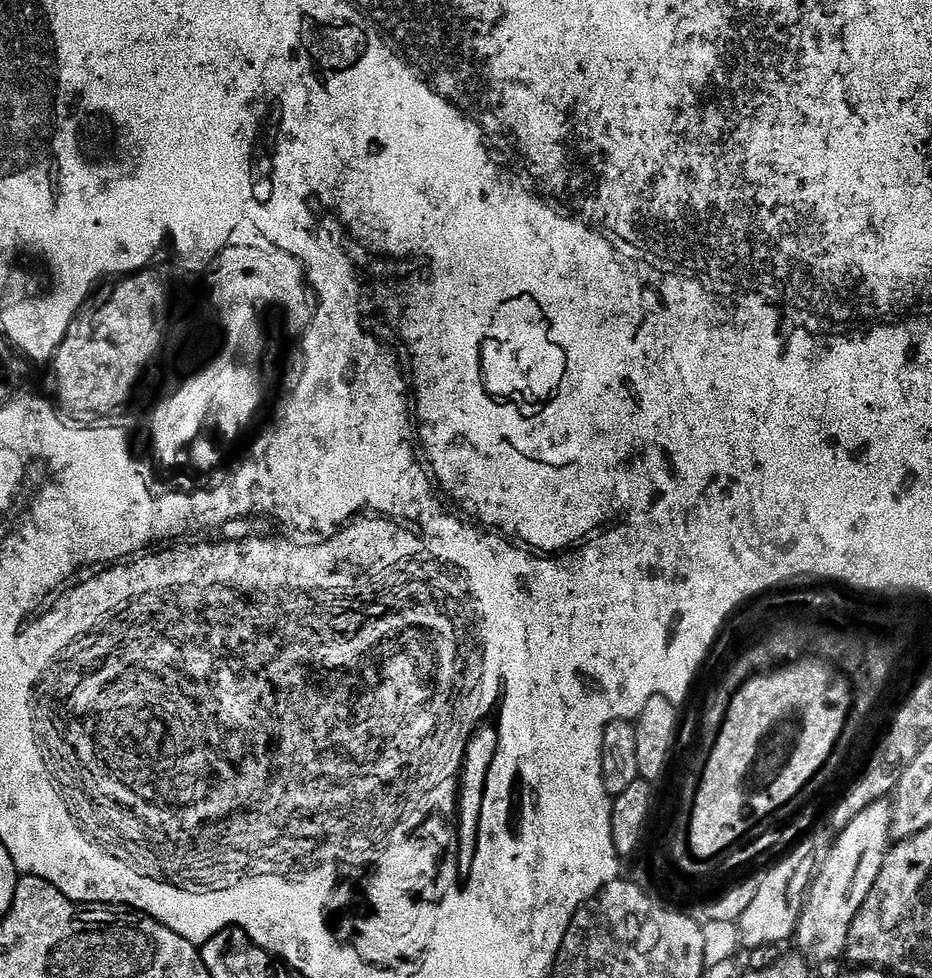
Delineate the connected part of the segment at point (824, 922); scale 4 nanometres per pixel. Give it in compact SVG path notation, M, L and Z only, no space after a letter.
M889 799L879 800L878 802L871 803L870 806L866 806L865 810L862 810L861 814L856 814L852 820L847 824L847 827L841 832L840 835L831 843L829 847L829 854L825 855L819 870L817 871L816 876L813 877L813 881L809 887L809 894L807 901L805 901L804 908L800 912L799 922L796 924L796 934L794 937L795 943L798 942L797 949L811 961L818 962L830 962L838 957L840 959L843 957L843 954L847 951L848 945L848 936L850 926L853 924L854 918L858 914L858 910L861 909L863 902L865 902L866 897L870 894L870 890L873 889L874 882L878 878L878 874L881 873L881 868L885 864L885 858L888 857L888 850L892 845L892 804Z

